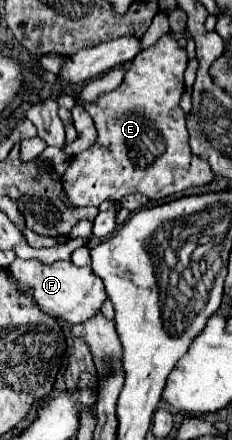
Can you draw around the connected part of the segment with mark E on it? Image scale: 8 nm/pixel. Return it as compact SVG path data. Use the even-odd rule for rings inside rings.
M163 34L157 44L153 44L151 48L143 50L141 54L137 54L137 56L133 58L133 66L127 70L121 86L117 86L117 88L111 90L111 92L101 94L95 102L81 102L79 96L73 96L73 98L75 98L75 104L81 104L81 106L89 112L89 116L93 118L95 130L97 130L97 140L93 142L93 146L87 148L87 150L81 152L81 154L75 154L75 156L71 158L69 168L67 168L65 174L61 176L63 190L65 190L65 194L69 196L69 200L71 200L75 206L99 206L99 204L105 202L105 200L117 200L117 202L119 202L119 200L121 200L123 196L127 196L127 194L145 194L149 200L161 200L161 198L167 198L167 196L171 196L171 194L183 192L183 190L187 190L187 188L191 188L191 186L205 186L205 184L209 184L209 182L215 180L215 174L213 174L211 166L207 164L207 160L201 158L201 156L195 156L195 154L191 152L191 148L189 148L189 132L187 132L187 128L185 128L185 112L179 108L179 100L181 100L183 90L185 90L185 84L183 84L183 72L185 72L185 68L187 68L187 54L185 54L185 50L181 50L181 48L177 46L177 42L175 42L169 34Z

